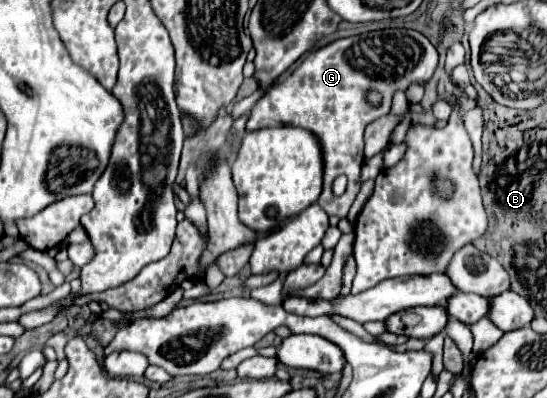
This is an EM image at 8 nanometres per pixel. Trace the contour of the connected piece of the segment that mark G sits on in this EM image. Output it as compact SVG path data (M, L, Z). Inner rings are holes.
M386 28L350 38L334 40L306 56L306 60L282 82L276 82L252 106L246 130L266 126L298 126L310 130L322 150L324 186L318 204L328 216L346 218L356 194L360 192L360 168L364 162L364 128L390 112L396 90L406 90L412 82L428 82L438 66L438 52L426 36L406 28ZM378 90L382 104L372 108L366 102L366 92ZM344 174L348 186L344 196L332 194L332 182Z

